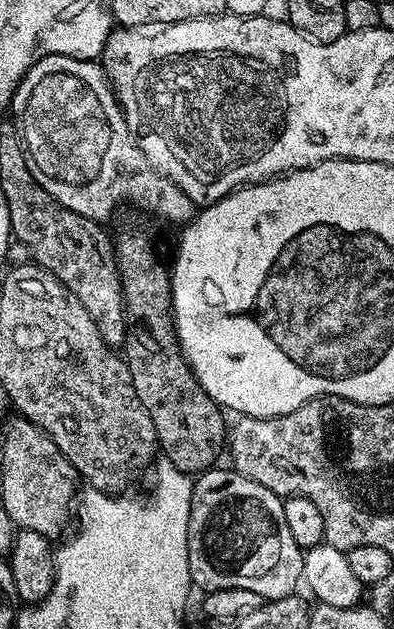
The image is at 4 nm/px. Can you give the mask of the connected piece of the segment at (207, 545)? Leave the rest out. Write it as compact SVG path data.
M226 468L227 470L219 469L205 470L194 479L195 491L191 497L191 515L189 516L189 528L187 529L187 555L189 556L189 572L191 573L192 583L198 589L200 586L203 592L219 589L249 589L251 592L259 593L266 600L294 595L297 590L295 585L300 585L303 577L304 551L299 549L297 540L293 540L293 536L289 533L289 524L285 524L284 499L280 498L278 494L274 494L269 488L249 480L244 474L239 474L233 468Z

